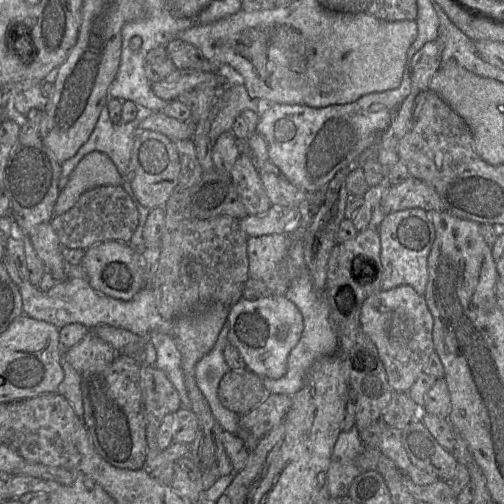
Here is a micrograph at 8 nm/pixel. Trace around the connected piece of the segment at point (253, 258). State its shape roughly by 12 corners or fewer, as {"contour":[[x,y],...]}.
{"contour":[[289,234],[248,237],[249,278],[267,281]]}

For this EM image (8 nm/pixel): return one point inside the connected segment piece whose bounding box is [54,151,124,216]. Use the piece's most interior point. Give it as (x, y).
(96, 169)

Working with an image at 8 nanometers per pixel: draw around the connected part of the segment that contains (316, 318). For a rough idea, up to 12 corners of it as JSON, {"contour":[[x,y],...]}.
{"contour":[[309,271],[285,296],[304,330],[285,375],[261,378],[270,394],[293,396],[317,359],[338,352],[328,300]]}

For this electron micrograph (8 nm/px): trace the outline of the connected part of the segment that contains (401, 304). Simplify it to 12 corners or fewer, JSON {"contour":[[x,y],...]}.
{"contour":[[409,285],[362,304],[360,324],[393,391],[434,351],[434,318]]}

